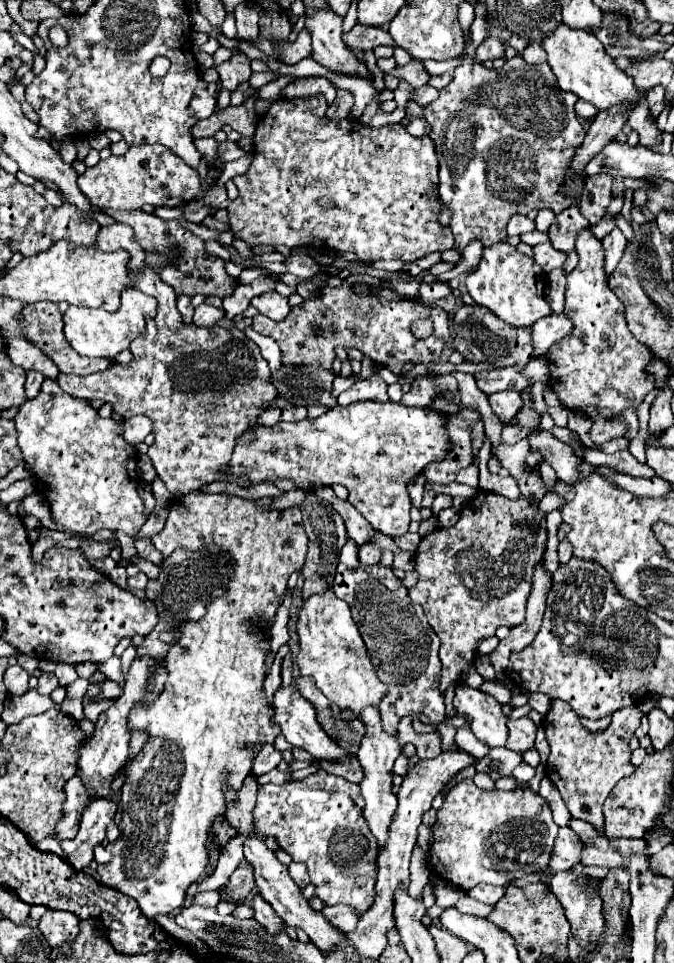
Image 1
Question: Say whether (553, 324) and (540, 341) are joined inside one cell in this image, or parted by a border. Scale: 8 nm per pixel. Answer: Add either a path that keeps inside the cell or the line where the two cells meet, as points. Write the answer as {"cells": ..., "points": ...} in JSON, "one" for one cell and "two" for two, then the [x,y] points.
{"cells":"one","points":[[549,333]]}

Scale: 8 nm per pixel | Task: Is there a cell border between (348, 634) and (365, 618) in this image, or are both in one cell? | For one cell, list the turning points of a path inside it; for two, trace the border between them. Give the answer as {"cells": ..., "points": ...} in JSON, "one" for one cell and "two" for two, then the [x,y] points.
{"cells":"two","points":[[331,588],[338,599],[345,601],[350,606],[352,617],[364,640],[366,651],[374,664],[379,680]]}

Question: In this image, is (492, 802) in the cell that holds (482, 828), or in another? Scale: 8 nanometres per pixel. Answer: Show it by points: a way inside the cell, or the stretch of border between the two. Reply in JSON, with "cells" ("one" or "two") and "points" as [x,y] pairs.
{"cells":"one","points":[[485,815]]}

